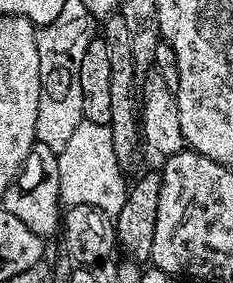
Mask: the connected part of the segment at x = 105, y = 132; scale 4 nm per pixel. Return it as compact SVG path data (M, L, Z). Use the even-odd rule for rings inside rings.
M83 119L72 132L67 147L58 155L60 200L69 207L88 204L115 216L122 210L130 189L122 170L124 168L116 156L110 126Z

